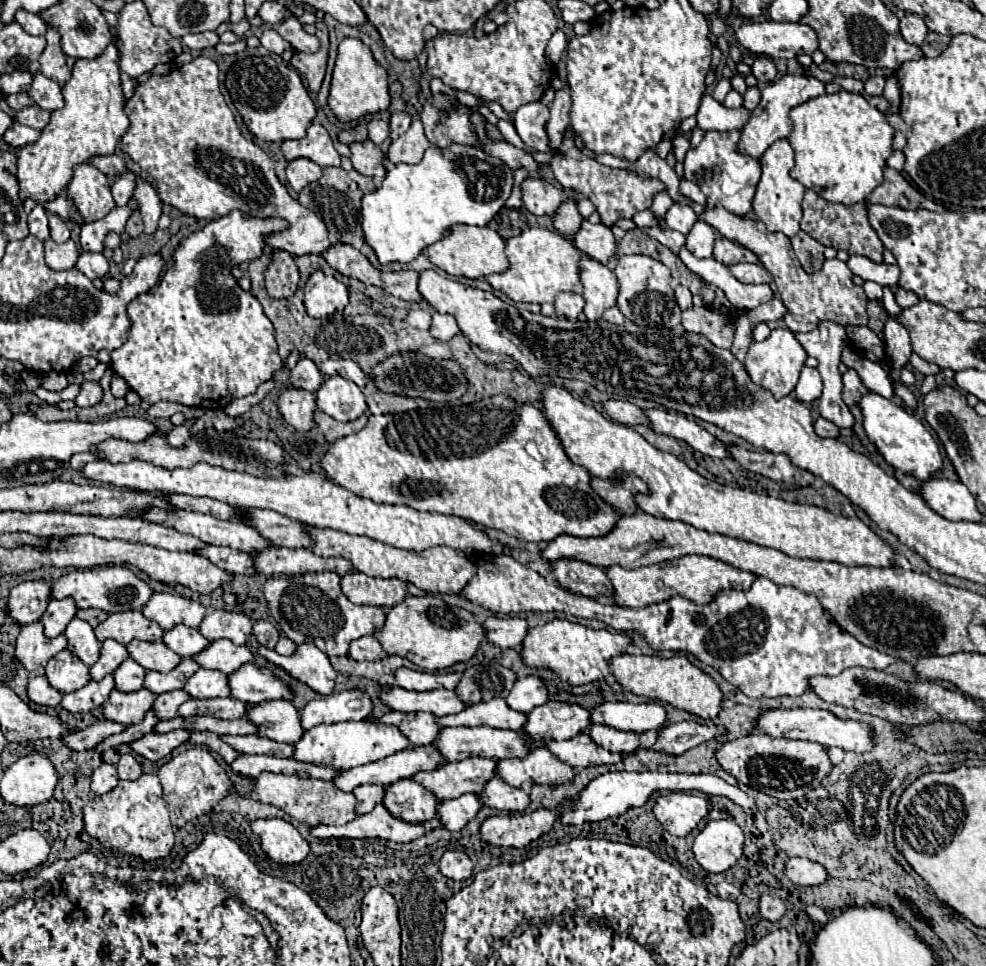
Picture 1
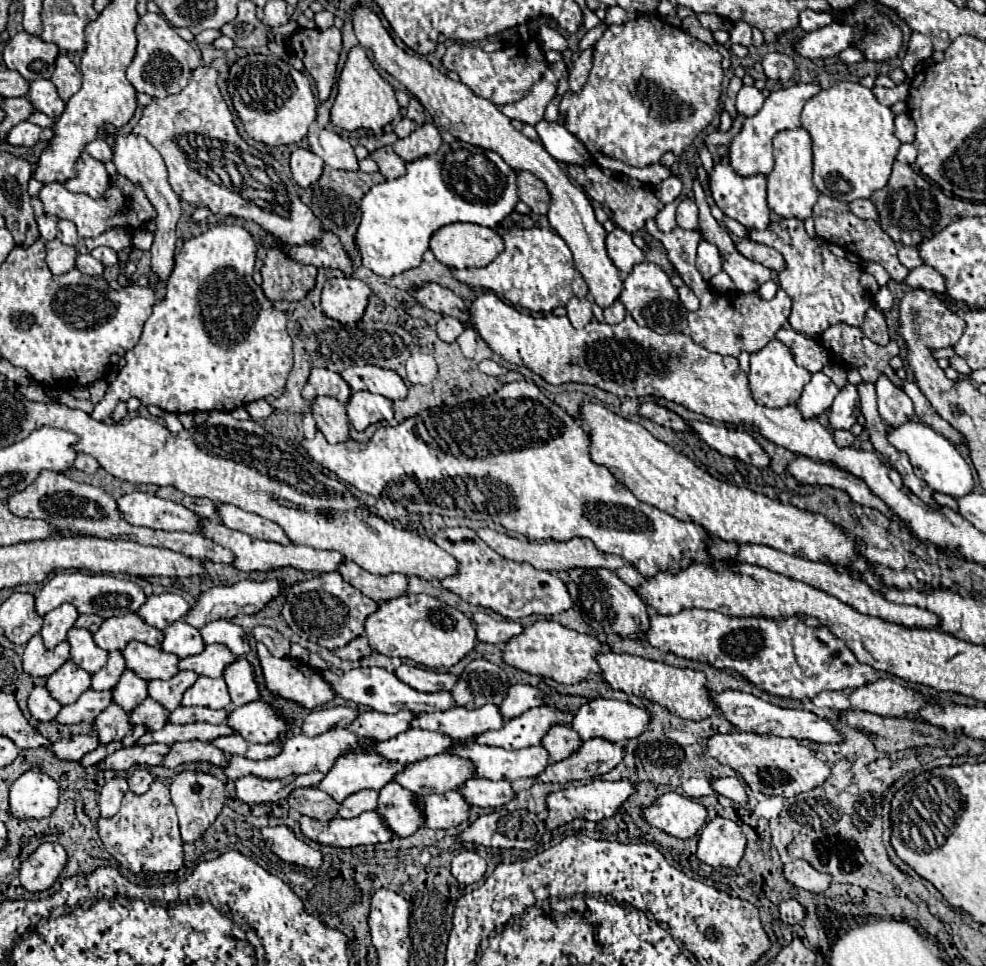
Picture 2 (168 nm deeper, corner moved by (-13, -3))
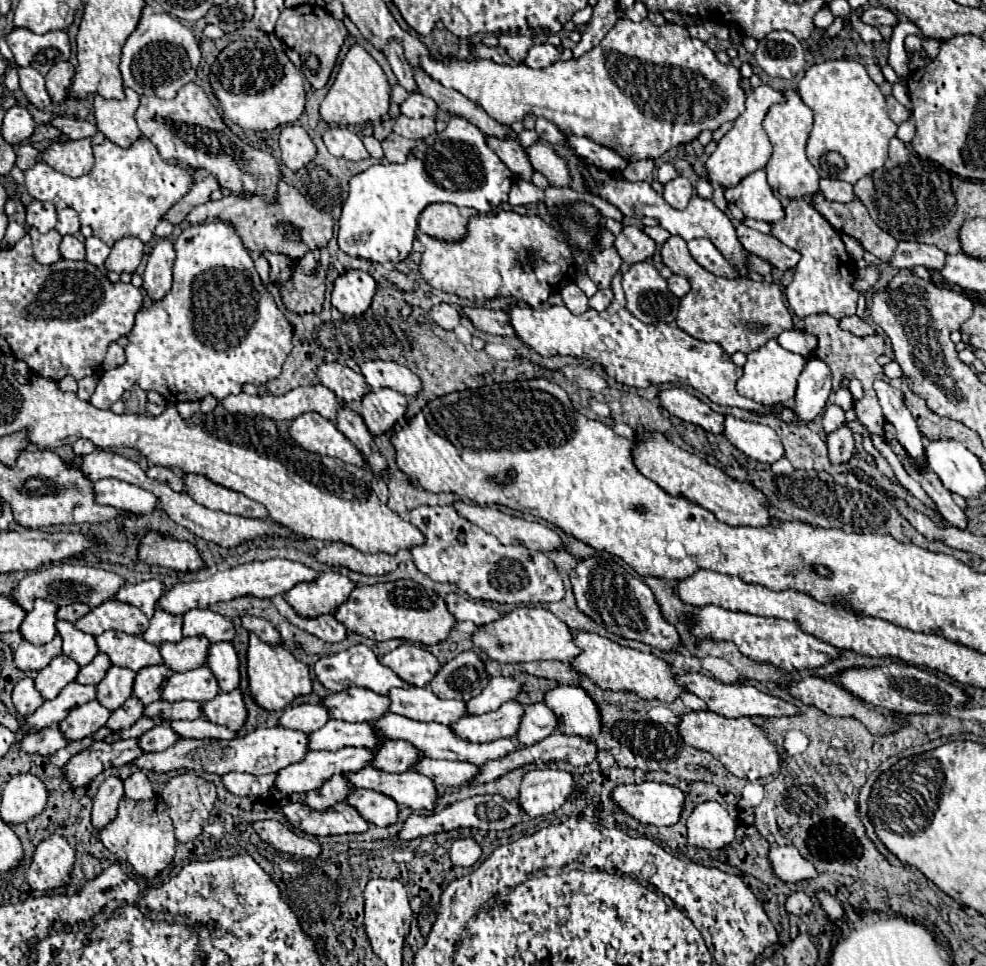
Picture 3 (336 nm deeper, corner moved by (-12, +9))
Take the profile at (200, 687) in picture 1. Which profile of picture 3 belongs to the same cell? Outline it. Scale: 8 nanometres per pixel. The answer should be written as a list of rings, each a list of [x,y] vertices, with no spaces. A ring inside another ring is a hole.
[[[207,666],[187,670],[185,674],[173,674],[165,688],[161,690],[161,700],[177,702],[177,700],[195,700],[207,702],[219,694],[219,684]]]

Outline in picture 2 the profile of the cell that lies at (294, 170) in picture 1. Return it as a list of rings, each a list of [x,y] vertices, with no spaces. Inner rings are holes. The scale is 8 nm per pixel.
[[[298,148],[292,152],[290,168],[292,168],[292,178],[296,180],[296,184],[300,188],[308,188],[310,184],[314,184],[322,176],[324,162],[322,162],[322,158],[318,158],[310,150]]]

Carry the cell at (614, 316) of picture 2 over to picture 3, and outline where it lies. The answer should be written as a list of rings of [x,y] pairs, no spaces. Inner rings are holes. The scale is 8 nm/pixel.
[[[607,288],[607,290],[597,290],[597,294],[593,296],[593,298],[589,298],[589,306],[593,308],[593,310],[605,310],[609,304],[611,304],[611,300],[613,300],[613,292]]]

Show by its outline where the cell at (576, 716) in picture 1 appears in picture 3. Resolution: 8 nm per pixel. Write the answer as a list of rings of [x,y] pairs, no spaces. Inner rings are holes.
[[[515,700],[505,702],[495,712],[481,716],[465,716],[461,722],[453,722],[453,732],[467,742],[493,742],[499,738],[509,738],[517,732],[523,716],[523,706]]]

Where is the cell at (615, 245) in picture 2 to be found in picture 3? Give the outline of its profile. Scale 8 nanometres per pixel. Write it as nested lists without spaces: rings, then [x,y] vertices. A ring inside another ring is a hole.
[[[625,226],[615,240],[615,246],[625,264],[637,264],[655,254],[655,242],[637,226]]]

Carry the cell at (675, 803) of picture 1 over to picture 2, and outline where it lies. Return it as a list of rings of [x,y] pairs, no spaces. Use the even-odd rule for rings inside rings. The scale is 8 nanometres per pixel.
[[[678,792],[662,794],[650,808],[644,810],[644,818],[652,826],[676,838],[692,838],[706,824],[706,816],[706,806]]]

